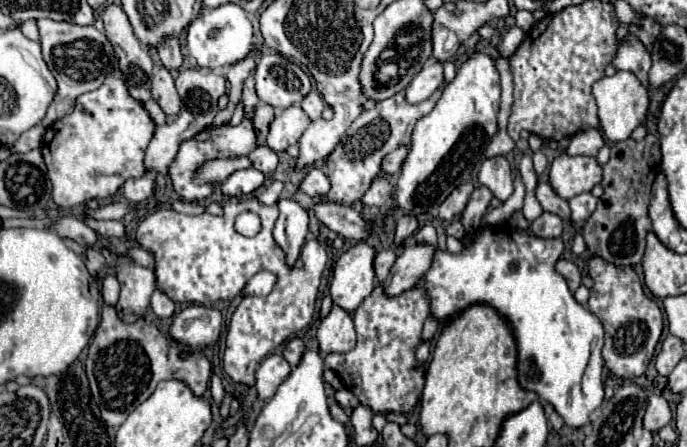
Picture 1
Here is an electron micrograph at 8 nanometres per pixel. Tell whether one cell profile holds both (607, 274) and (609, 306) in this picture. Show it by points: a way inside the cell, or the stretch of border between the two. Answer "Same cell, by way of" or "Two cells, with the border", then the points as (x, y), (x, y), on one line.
Same cell, by way of (617, 290)

